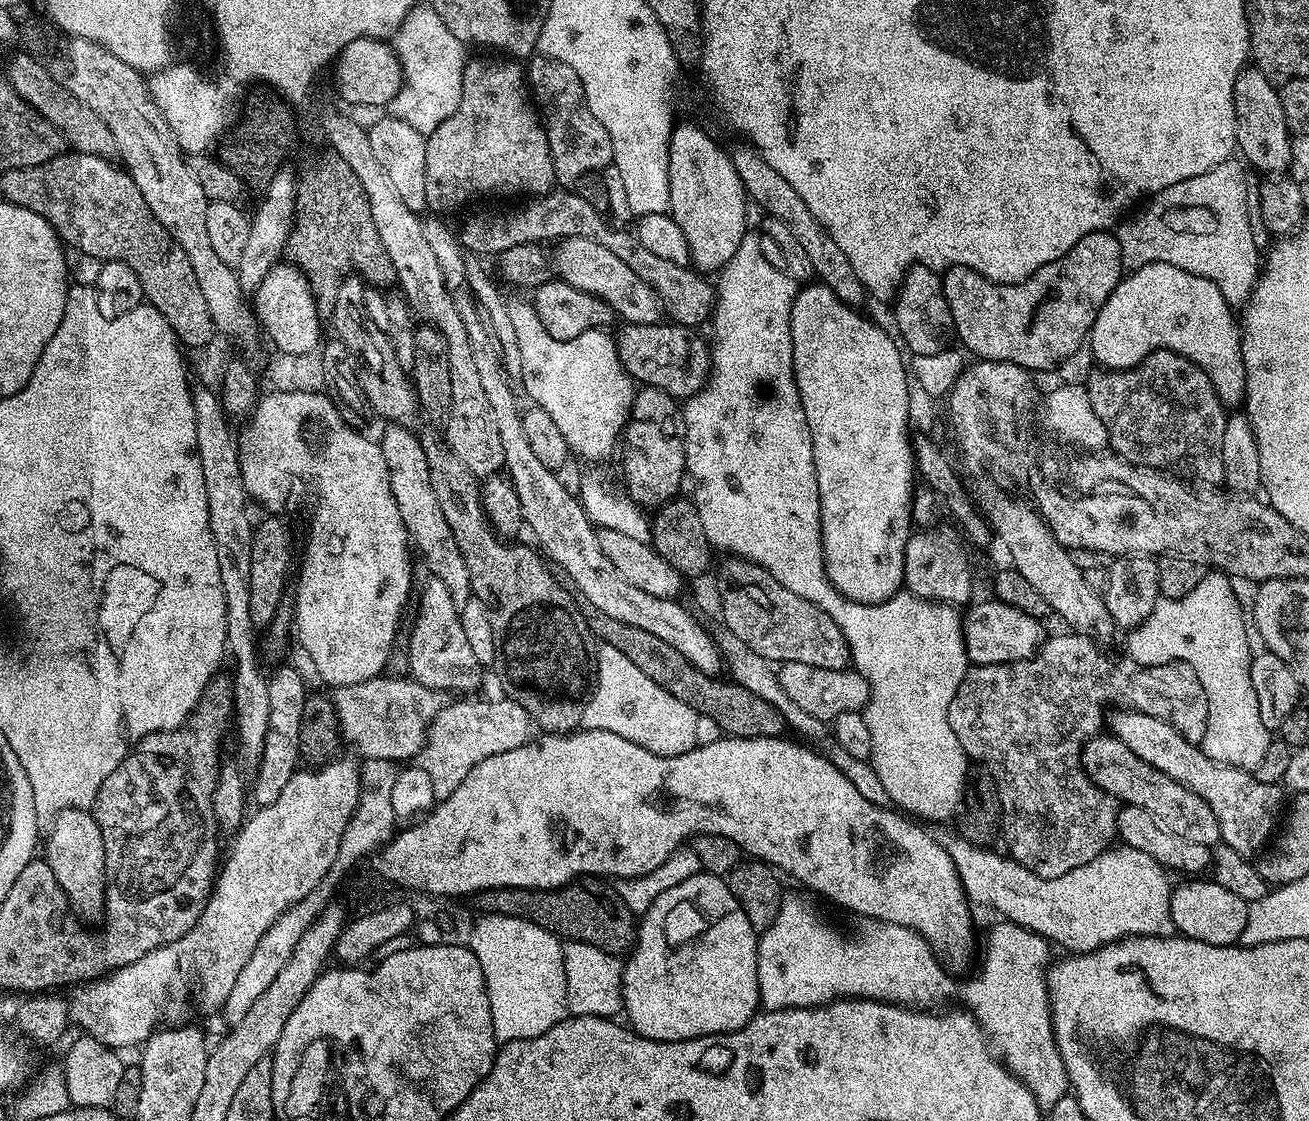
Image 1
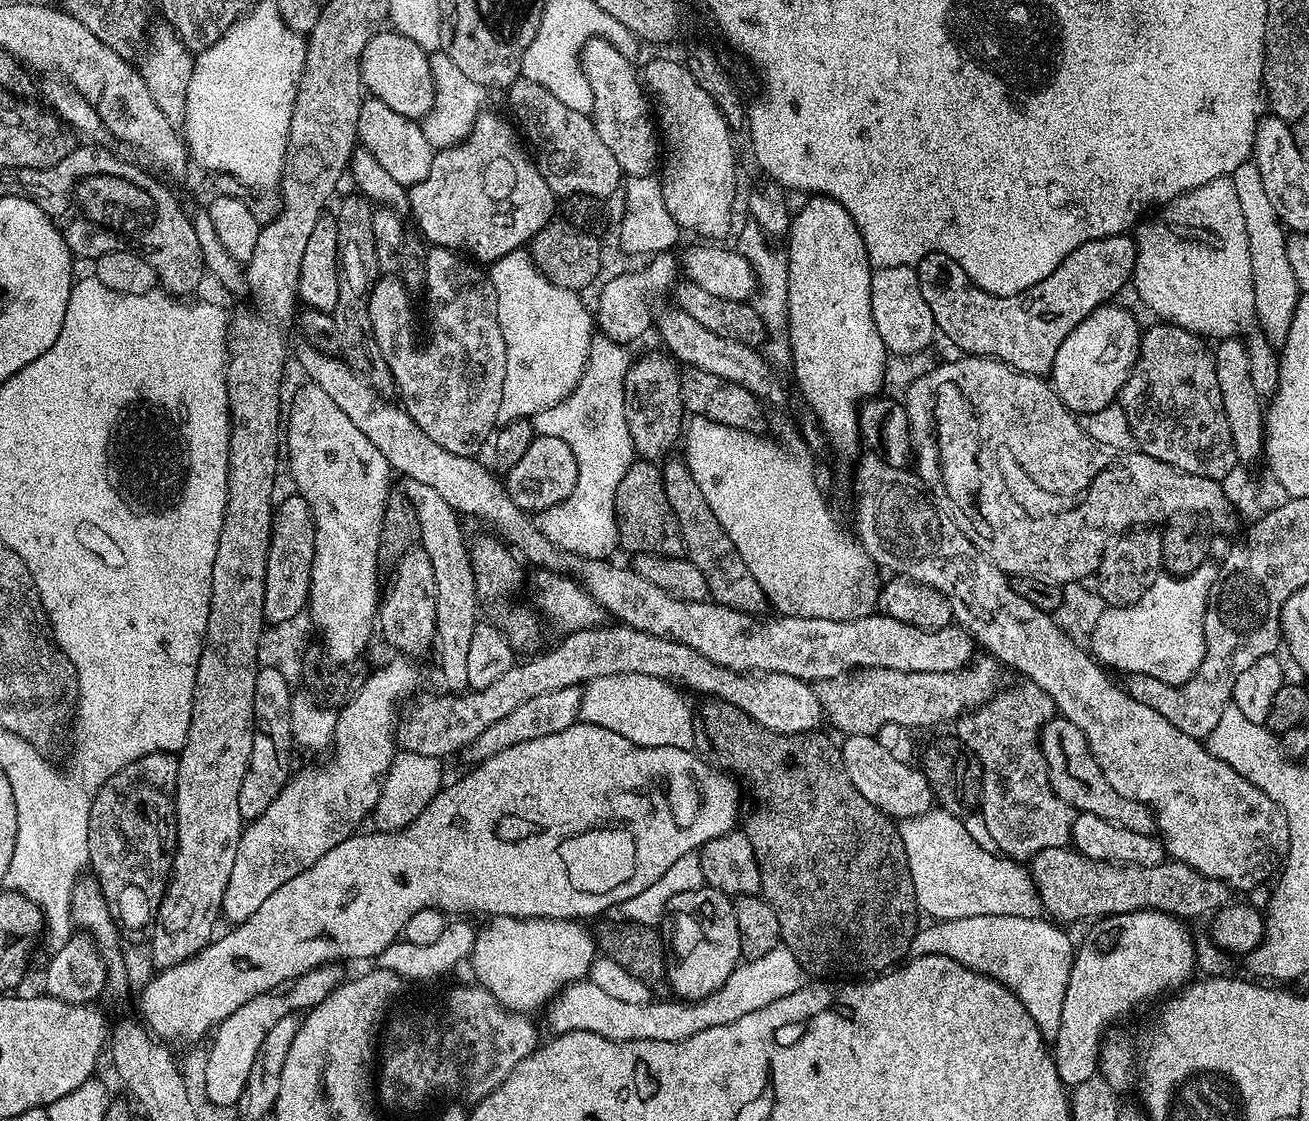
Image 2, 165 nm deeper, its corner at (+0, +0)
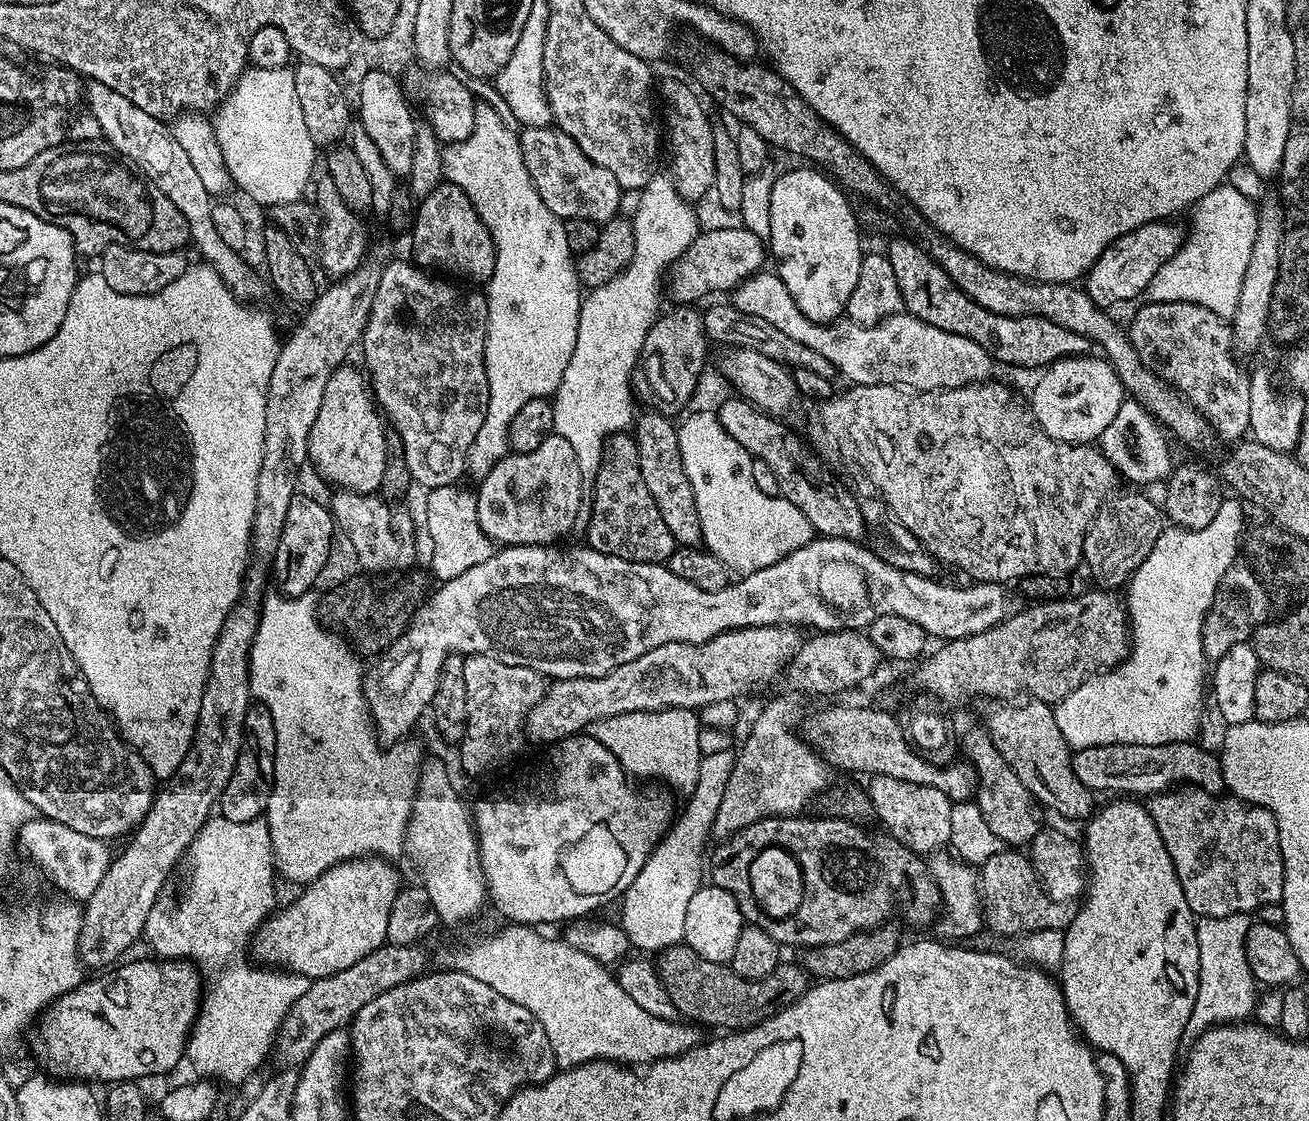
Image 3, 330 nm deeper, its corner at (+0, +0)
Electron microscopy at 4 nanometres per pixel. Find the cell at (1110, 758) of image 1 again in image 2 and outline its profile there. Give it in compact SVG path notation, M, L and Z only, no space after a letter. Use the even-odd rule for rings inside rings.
M1063 718L1049 720L1040 732L1040 749L1046 758L1048 781L1054 794L1058 794L1058 798L1066 801L1077 813L1098 814L1098 818L1106 818L1112 824L1121 824L1126 830L1134 830L1134 834L1151 836L1157 831L1155 815L1148 805L1128 800L1118 794L1110 782L1106 782L1106 774L1102 774L1082 730L1078 730L1074 722Z

